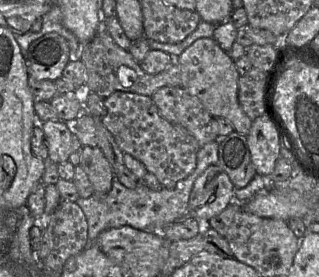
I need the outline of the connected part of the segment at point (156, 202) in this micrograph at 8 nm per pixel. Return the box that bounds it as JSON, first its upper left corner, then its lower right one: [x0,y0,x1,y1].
[76,139,218,241]

